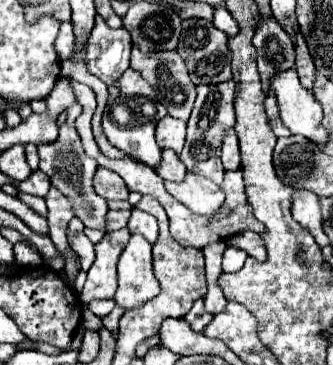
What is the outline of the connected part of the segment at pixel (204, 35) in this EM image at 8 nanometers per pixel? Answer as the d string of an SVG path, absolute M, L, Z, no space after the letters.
M196 18L184 20L180 44L176 50L182 56L182 60L186 62L190 78L196 86L198 84L218 84L218 82L232 78L232 70L230 70L232 54L228 52L228 36L224 32L220 32L212 22L196 20Z

